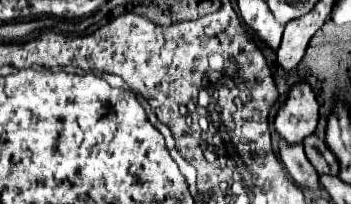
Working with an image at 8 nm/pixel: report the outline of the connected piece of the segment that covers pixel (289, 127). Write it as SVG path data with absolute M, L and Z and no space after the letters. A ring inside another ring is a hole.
M306 80L296 82L288 94L282 106L278 108L278 114L274 118L276 132L286 142L302 142L306 136L314 134L318 124L318 102L316 96Z

